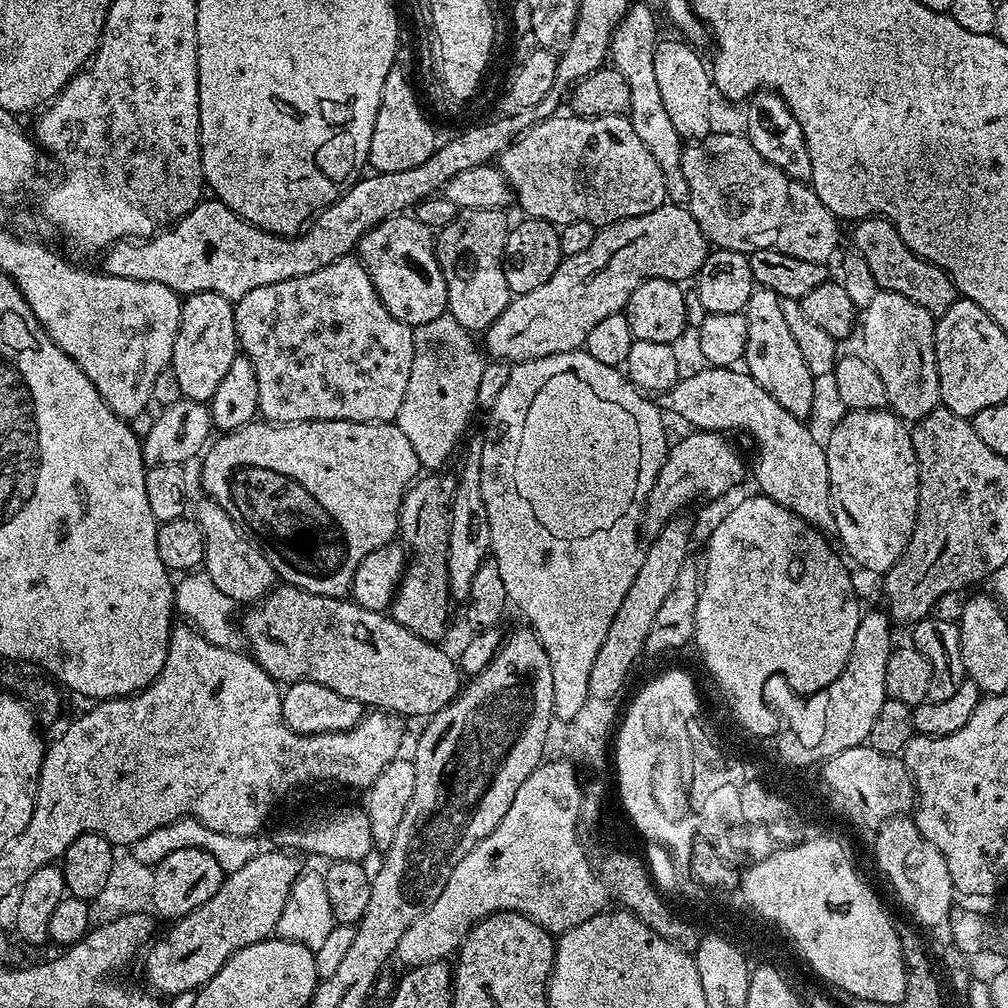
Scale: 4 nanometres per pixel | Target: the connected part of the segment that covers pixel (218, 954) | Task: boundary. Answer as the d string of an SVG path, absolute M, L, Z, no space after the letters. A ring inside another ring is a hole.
M288 850L283 851L257 851L252 860L246 862L246 866L242 866L242 870L234 870L225 875L218 894L214 894L214 898L210 898L210 902L198 906L190 914L181 916L169 927L172 929L149 950L148 957L144 960L144 976L148 979L146 984L153 993L159 994L161 997L166 996L164 998L173 998L184 991L196 992L208 984L210 978L214 978L214 974L218 974L218 970L222 970L224 963L235 952L251 944L267 940L275 933L276 923L286 906L289 894L292 893L294 882L302 875L300 860L296 857L299 855Z

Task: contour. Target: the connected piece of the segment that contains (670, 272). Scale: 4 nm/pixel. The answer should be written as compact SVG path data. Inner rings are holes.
M666 202L650 214L618 220L601 227L594 242L590 242L590 246L586 246L582 254L561 259L560 265L546 283L530 290L530 294L517 296L508 303L506 310L502 310L499 318L483 333L482 339L489 352L487 355L493 361L523 362L583 349L586 334L590 334L590 330L594 330L594 326L598 326L602 318L610 318L610 314L615 312L624 312L630 294L641 282L650 278L684 282L687 276L695 277L709 251L708 239L704 237L704 232L692 217L691 211L671 202Z

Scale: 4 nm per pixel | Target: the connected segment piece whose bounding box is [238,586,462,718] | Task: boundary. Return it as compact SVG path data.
M276 586L255 606L249 607L244 621L238 628L248 639L248 644L264 652L277 644L281 648L276 664L269 663L267 670L272 679L285 685L300 680L318 682L342 698L354 698L354 702L372 708L385 708L400 716L433 716L446 707L462 690L462 673L457 661L443 652L439 643L424 640L406 626L384 612L371 612L352 603L348 598L319 596L301 588Z

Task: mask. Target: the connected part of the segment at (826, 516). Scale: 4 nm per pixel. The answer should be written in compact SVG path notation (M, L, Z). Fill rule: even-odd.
M704 366L701 372L696 372L693 376L685 375L683 378L677 380L675 386L668 392L661 392L658 396L658 404L665 413L676 411L686 423L692 424L693 429L699 430L701 432L723 432L727 433L728 428L741 428L746 435L752 436L752 440L757 444L760 449L756 452L756 461L751 461L750 472L756 475L756 480L760 483L759 491L765 496L769 496L774 502L778 502L782 507L789 508L794 514L798 514L804 519L807 524L813 524L815 528L819 528L821 532L828 534L833 531L836 527L834 522L834 514L832 513L832 499L828 491L830 490L830 470L828 469L828 453L826 451L825 445L820 444L816 441L816 436L807 428L805 421L801 417L790 414L790 410L786 410L782 406L778 406L778 402L774 402L774 398L770 398L770 394L766 390L762 390L762 386L758 386L758 382L754 382L754 378L749 376L747 371L739 370L740 372L735 372L737 369L735 367L729 366L727 368L717 368L715 366Z

